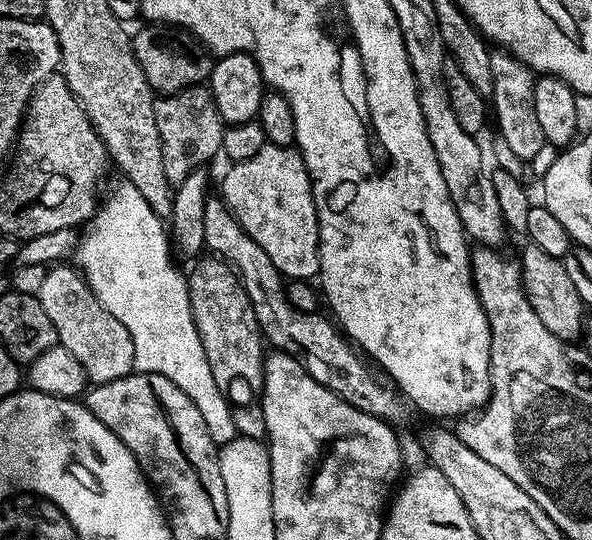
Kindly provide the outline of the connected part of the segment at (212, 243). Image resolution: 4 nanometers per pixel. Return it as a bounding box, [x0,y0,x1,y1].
[204,198,407,425]

